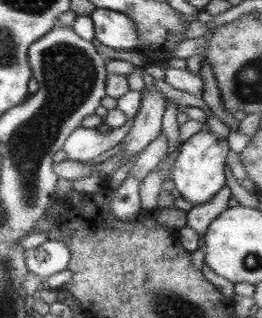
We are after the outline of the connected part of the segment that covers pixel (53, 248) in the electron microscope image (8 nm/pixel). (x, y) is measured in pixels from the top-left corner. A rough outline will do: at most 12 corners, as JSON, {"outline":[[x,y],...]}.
{"outline":[[44,241],[27,251],[28,269],[47,282],[67,270],[69,244]]}

